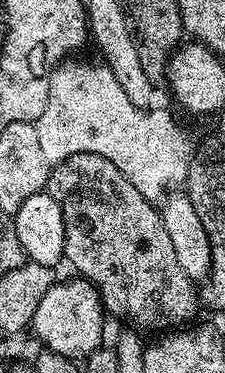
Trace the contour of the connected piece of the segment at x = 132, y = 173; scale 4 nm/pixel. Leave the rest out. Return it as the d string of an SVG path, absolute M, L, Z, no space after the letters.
M61 63L60 67L52 71L48 101L40 119L35 121L38 142L42 146L45 160L49 165L55 166L74 154L98 154L114 162L114 166L118 166L118 170L134 186L134 190L138 190L138 194L142 194L149 202L163 201L169 189L176 186L171 184L176 184L179 180L181 183L187 177L188 162L194 152L194 143L192 144L188 137L187 130L164 108L157 112L136 108L133 102L126 98L125 91L105 63L68 63Z

